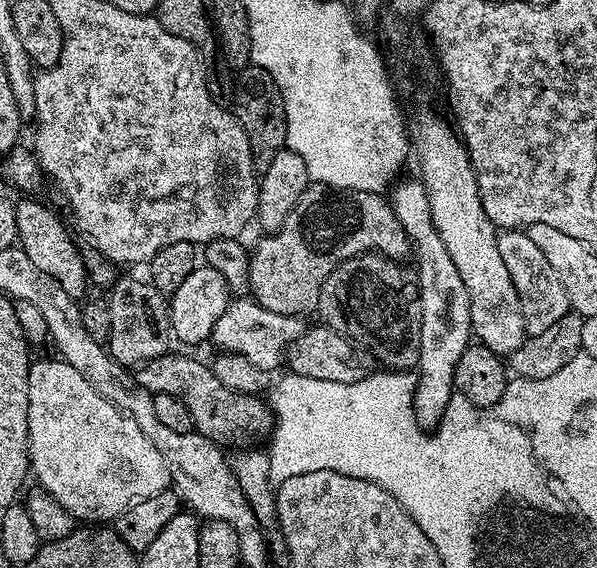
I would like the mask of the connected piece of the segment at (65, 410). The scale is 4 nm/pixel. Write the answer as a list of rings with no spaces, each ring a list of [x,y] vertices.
[[[62,359],[54,360],[32,360],[31,370],[29,371],[29,439],[27,440],[27,456],[29,458],[30,472],[33,477],[39,480],[36,482],[42,489],[50,497],[57,499],[57,503],[61,503],[61,507],[65,507],[65,511],[72,513],[80,522],[114,522],[115,518],[120,517],[125,511],[129,511],[129,507],[137,507],[137,503],[145,503],[145,499],[153,499],[153,495],[157,495],[162,489],[168,488],[167,464],[165,459],[161,459],[161,451],[157,451],[157,447],[153,447],[153,443],[141,431],[141,427],[137,427],[134,419],[122,413],[109,399],[101,396],[80,373],[73,371],[73,367],[69,367],[67,361]]]

